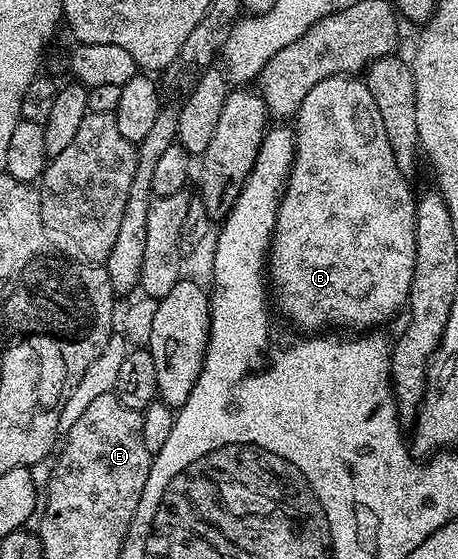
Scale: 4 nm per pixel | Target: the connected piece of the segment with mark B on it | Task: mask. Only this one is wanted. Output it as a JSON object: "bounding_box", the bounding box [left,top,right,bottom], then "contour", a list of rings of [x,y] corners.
{"bounding_box":[268,74,416,332],"contour":[[[337,74],[328,76],[328,80],[320,80],[320,84],[316,84],[316,88],[308,92],[308,96],[304,96],[296,115],[297,122],[294,135],[294,163],[290,166],[290,175],[286,177],[286,188],[278,205],[274,237],[270,239],[268,255],[268,282],[272,287],[272,298],[276,303],[277,313],[279,310],[288,321],[295,322],[302,332],[322,332],[327,328],[342,328],[338,326],[351,326],[354,329],[351,331],[366,332],[371,328],[381,327],[378,325],[388,321],[401,306],[403,309],[410,297],[412,272],[416,268],[415,191],[410,191],[411,183],[404,176],[400,176],[400,168],[396,168],[396,156],[392,156],[392,148],[388,144],[388,132],[384,132],[376,100],[372,100],[372,92],[368,92],[361,77]]]}

